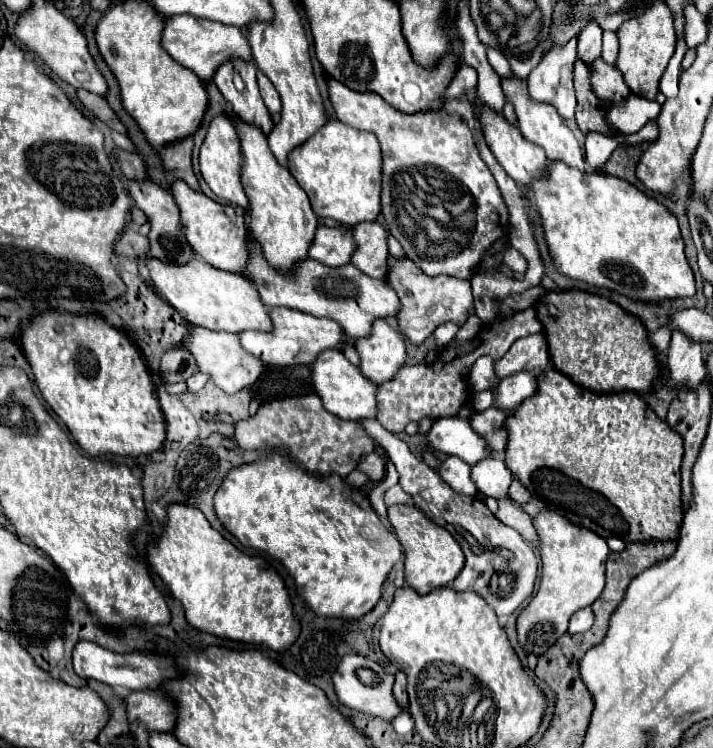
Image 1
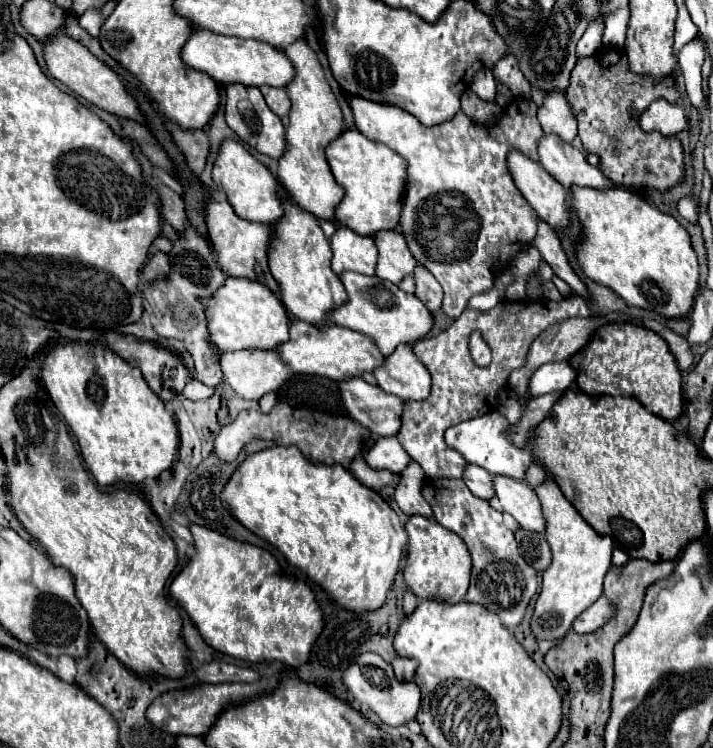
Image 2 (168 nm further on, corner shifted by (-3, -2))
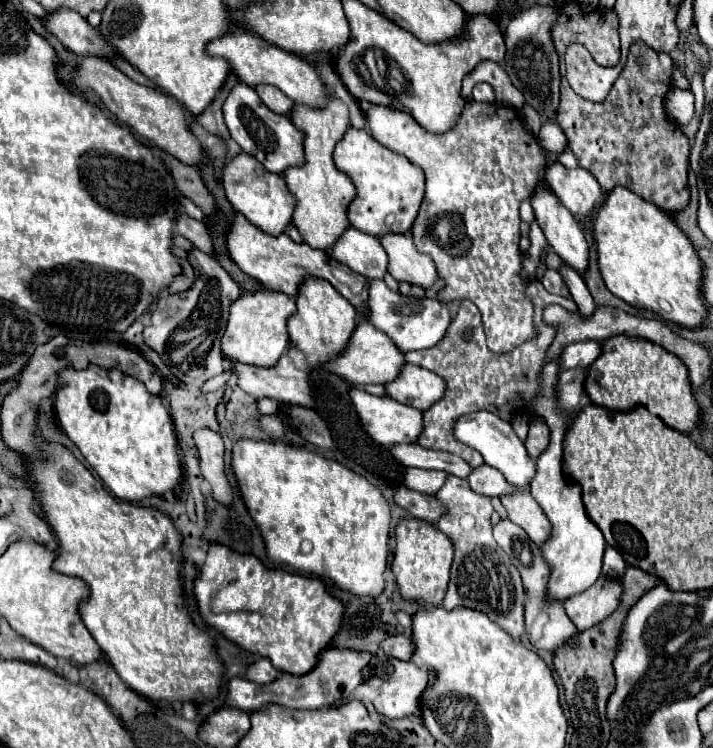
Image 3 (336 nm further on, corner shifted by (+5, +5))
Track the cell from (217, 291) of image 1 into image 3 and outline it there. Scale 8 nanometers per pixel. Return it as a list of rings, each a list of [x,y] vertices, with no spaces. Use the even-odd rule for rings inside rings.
[[[259,288],[255,292],[243,292],[231,306],[229,318],[221,340],[221,350],[227,358],[239,360],[251,366],[273,366],[289,344],[287,318],[295,312],[295,300],[281,292]]]

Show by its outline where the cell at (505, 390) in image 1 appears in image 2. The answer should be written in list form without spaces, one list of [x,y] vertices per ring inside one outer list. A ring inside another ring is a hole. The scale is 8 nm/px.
[[[555,361],[541,365],[529,383],[531,397],[549,393],[549,391],[567,391],[573,387],[577,371],[571,367],[569,361]]]

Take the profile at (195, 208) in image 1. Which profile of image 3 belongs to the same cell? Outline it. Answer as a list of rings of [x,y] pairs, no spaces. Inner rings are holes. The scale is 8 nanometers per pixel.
[[[235,214],[233,224],[227,230],[227,250],[231,260],[249,276],[259,280],[265,288],[285,292],[287,296],[295,296],[301,280],[305,276],[321,276],[329,280],[357,310],[365,310],[367,300],[367,278],[349,270],[347,266],[335,262],[325,250],[309,248],[307,244],[293,242],[289,234],[271,236],[261,228],[255,228],[243,214]]]

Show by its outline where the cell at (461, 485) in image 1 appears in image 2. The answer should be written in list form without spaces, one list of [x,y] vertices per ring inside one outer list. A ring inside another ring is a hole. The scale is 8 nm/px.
[[[469,465],[465,469],[465,475],[463,475],[463,481],[465,485],[469,487],[469,491],[481,499],[491,499],[495,497],[495,481],[493,481],[493,475],[477,465]]]

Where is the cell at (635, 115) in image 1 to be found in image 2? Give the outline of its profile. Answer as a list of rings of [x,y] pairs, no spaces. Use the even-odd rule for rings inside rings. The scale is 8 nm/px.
[[[665,99],[655,101],[641,117],[641,129],[645,131],[659,131],[663,135],[677,135],[689,129],[689,119],[685,117],[679,105],[671,105]]]

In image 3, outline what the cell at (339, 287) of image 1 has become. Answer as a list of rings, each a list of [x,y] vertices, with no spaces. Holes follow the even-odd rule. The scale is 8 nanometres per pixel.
[[[369,280],[369,320],[381,332],[385,332],[401,352],[431,348],[445,334],[451,314],[447,306],[433,298],[413,298],[387,288],[383,280]]]

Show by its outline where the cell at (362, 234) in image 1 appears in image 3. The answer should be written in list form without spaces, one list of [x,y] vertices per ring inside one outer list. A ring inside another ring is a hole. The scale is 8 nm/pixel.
[[[385,234],[379,238],[381,246],[389,258],[389,274],[399,282],[417,284],[423,288],[431,288],[437,280],[435,264],[429,256],[417,252],[413,238],[407,234]]]

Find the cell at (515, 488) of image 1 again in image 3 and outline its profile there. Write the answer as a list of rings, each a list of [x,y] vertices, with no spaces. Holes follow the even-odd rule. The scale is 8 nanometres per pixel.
[[[535,418],[529,424],[529,434],[525,440],[525,448],[533,460],[537,460],[539,454],[549,446],[549,438],[551,438],[551,432],[547,422],[543,418]]]

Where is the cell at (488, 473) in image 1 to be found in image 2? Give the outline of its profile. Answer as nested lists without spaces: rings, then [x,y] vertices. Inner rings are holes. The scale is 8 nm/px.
[[[495,477],[497,497],[507,513],[511,513],[521,529],[533,533],[545,533],[545,517],[541,511],[541,503],[531,485],[525,481],[517,483],[509,477]]]

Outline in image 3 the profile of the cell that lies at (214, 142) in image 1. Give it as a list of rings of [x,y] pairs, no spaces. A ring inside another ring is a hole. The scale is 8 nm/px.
[[[241,152],[235,158],[231,158],[223,168],[221,186],[223,186],[225,196],[231,202],[231,206],[237,212],[241,212],[251,224],[261,228],[263,232],[279,236],[285,230],[285,226],[291,222],[295,200],[289,194],[283,176],[265,170],[263,164],[257,162],[253,156]]]

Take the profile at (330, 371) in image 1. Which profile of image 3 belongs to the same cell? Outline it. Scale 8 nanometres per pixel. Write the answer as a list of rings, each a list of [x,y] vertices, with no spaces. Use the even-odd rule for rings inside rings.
[[[351,388],[349,392],[351,396],[351,402],[359,414],[359,420],[361,420],[361,426],[365,428],[365,432],[379,444],[413,444],[413,440],[419,436],[421,428],[423,428],[423,416],[419,410],[415,408],[409,408],[407,404],[401,404],[401,402],[395,402],[393,398],[389,396],[373,396],[369,392],[365,392],[363,388]]]

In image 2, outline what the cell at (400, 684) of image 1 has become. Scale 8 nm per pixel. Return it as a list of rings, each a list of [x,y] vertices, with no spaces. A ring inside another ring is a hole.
[[[395,657],[391,661],[393,669],[395,669],[395,677],[399,681],[411,681],[413,679],[413,673],[417,669],[417,661],[415,659],[403,659],[403,657]]]

